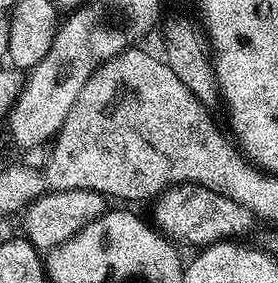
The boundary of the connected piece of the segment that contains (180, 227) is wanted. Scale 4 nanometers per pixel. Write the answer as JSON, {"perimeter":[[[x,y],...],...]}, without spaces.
{"perimeter":[[[178,184],[175,188],[169,188],[155,201],[154,207],[155,227],[181,245],[207,246],[218,244],[221,240],[244,238],[247,232],[254,231],[258,225],[258,217],[246,206],[204,188],[201,184]]]}

